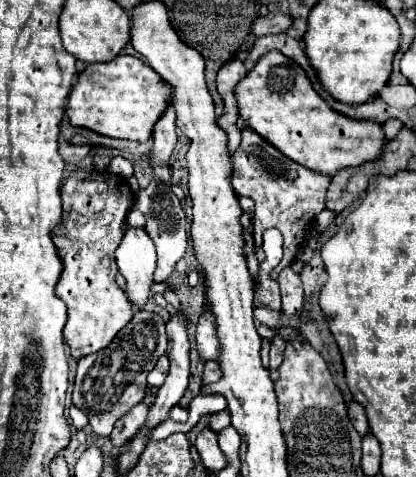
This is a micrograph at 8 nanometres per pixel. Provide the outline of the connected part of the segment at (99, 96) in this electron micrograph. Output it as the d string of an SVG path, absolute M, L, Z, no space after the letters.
M118 55L108 63L86 65L68 95L66 115L74 127L86 127L112 139L144 143L150 139L156 119L170 103L170 93L168 83L164 83L160 75L138 57Z

